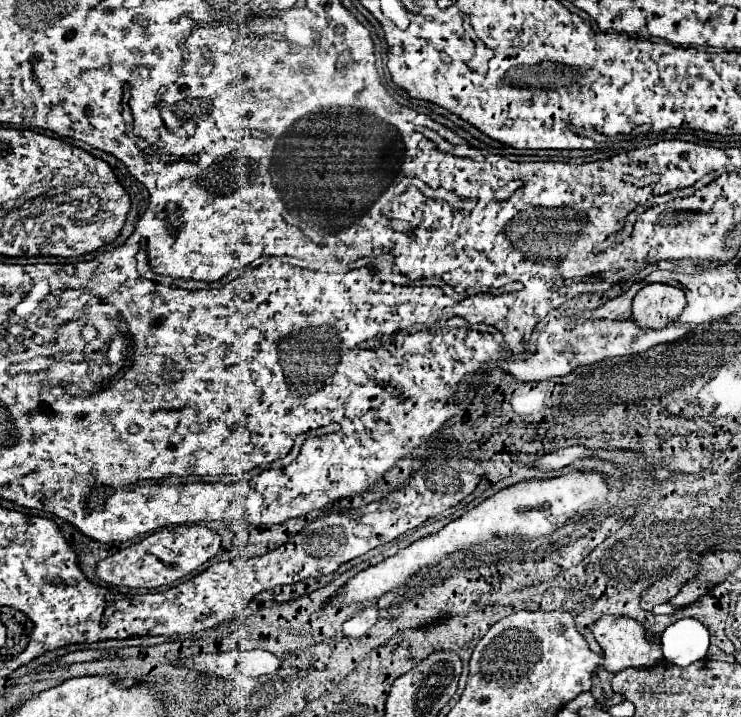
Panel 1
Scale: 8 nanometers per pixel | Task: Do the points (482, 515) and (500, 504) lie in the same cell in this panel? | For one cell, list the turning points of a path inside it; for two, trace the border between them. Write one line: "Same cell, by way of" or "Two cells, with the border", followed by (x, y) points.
Same cell, by way of (493, 513)

